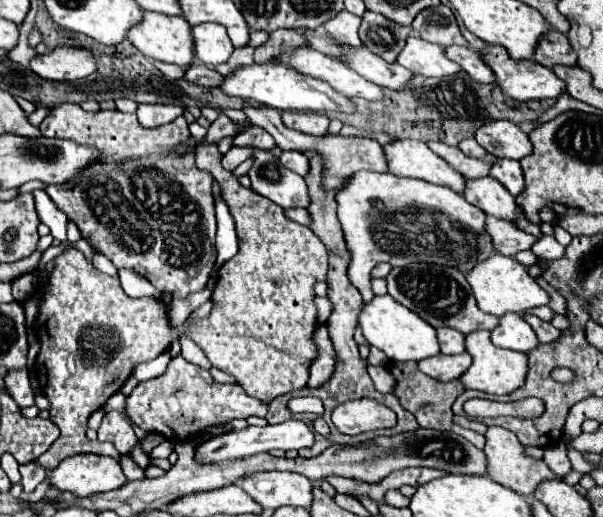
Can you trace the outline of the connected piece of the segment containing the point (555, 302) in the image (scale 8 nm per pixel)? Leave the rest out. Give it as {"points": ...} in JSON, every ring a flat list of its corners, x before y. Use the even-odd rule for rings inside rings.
{"points":[[536,277,536,283,550,295,550,303,548,303,548,307,552,309,552,311,556,311,556,313,566,313,566,301,562,301,562,295,554,289,554,287,550,287,542,277]]}

